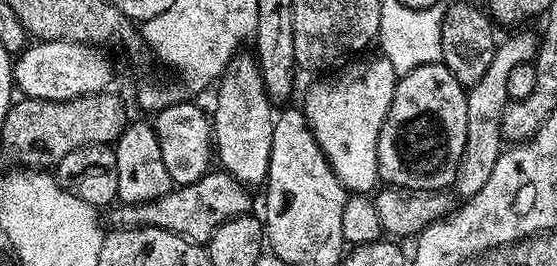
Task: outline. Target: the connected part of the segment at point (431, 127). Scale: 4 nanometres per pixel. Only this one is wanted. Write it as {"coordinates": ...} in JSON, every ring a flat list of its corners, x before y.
{"coordinates":[[441,62,398,77,377,145,377,173,382,183,410,192,441,190,456,183,469,131,466,95,466,87]]}

